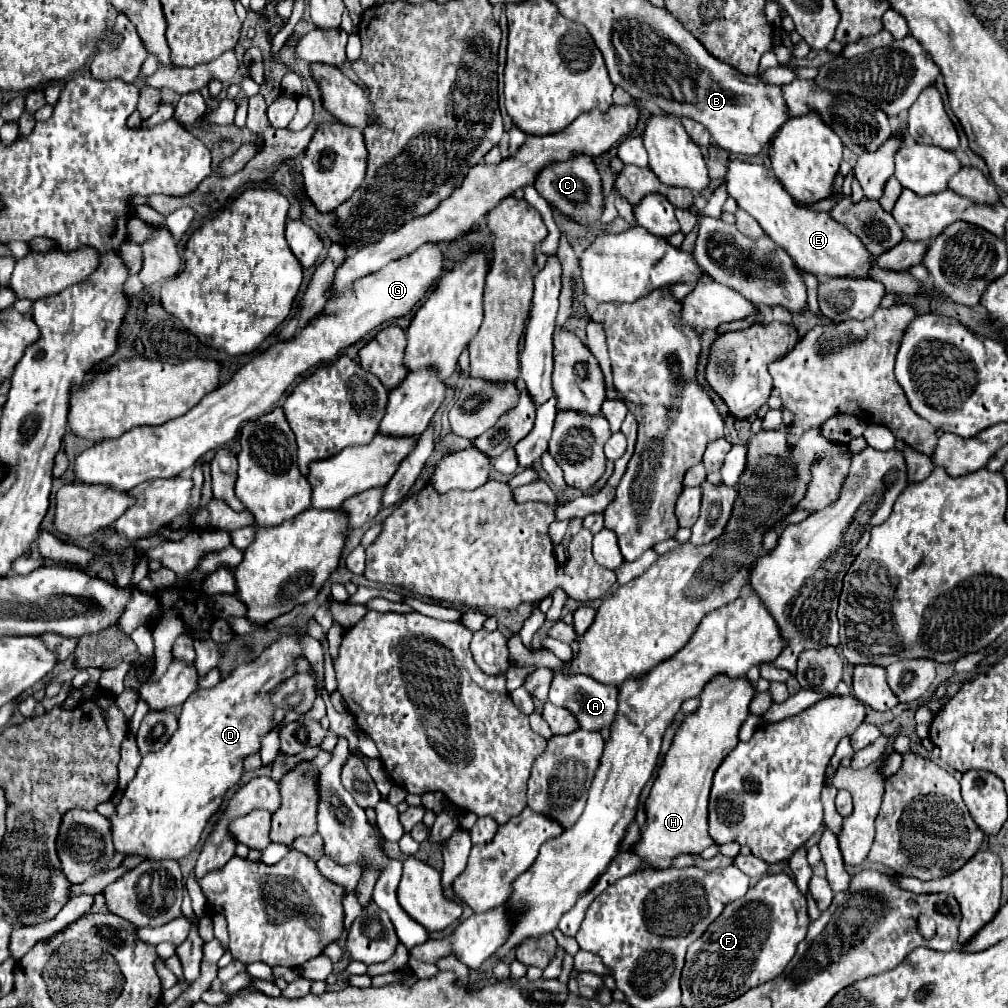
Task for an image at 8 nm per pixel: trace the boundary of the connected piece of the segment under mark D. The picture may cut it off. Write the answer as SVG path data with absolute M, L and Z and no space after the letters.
M298 625L298 631L286 637L280 637L274 645L270 645L262 655L258 655L252 663L240 665L226 679L222 679L212 689L194 691L186 703L182 705L182 713L178 717L180 727L170 737L170 741L156 753L144 755L136 777L128 783L122 801L116 805L116 815L108 817L112 823L112 843L114 849L122 855L142 855L148 861L180 861L190 855L206 827L206 821L220 807L224 793L238 783L242 775L242 757L256 753L260 749L260 735L268 733L272 723L274 707L270 703L270 691L296 673L294 657L302 655L298 639L306 633L306 625Z

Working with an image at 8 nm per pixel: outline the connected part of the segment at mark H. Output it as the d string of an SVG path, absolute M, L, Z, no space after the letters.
M718 675L700 693L700 707L684 717L646 799L648 821L640 829L642 839L634 847L634 853L644 859L642 867L664 869L670 867L672 857L680 853L702 853L714 845L708 833L708 793L712 777L722 759L738 745L738 731L750 715L754 695L756 687L746 677L732 679Z

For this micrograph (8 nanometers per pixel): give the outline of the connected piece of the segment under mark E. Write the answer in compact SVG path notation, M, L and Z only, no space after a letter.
M730 159L728 163L728 173L726 173L726 185L730 197L738 201L738 205L748 211L764 229L764 233L786 253L794 259L794 263L816 277L868 277L868 279L878 279L886 285L888 293L896 295L912 295L918 291L928 291L936 293L932 287L922 285L916 281L908 271L894 273L894 271L884 271L884 269L872 269L870 267L870 253L864 249L862 241L850 233L842 223L834 221L828 213L816 213L804 207L798 207L788 191L780 185L780 181L770 175L762 165L754 163L744 163L740 159Z

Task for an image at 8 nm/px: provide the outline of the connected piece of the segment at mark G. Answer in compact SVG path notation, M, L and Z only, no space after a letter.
M440 243L440 245L422 245L418 247L414 253L406 255L406 257L400 257L392 263L388 263L384 269L360 279L354 283L354 291L346 291L342 295L336 297L336 301L328 301L326 303L326 309L316 315L304 331L296 333L294 339L288 339L284 343L278 343L270 349L266 349L262 355L254 357L248 365L244 365L242 369L238 369L234 373L234 377L220 385L218 389L214 389L212 393L208 393L194 409L190 409L186 415L178 417L178 419L172 419L172 421L166 421L164 425L158 425L158 427L134 427L130 431L126 431L122 437L116 437L116 439L102 439L98 443L94 443L92 447L88 447L86 451L82 451L78 457L76 457L76 463L74 463L74 477L76 481L80 483L96 483L96 485L106 485L110 489L118 489L118 491L130 491L134 489L136 485L148 481L148 479L156 479L156 477L176 477L180 475L182 471L186 471L188 467L192 467L204 453L212 451L212 449L218 449L218 447L224 447L228 445L236 433L240 431L240 427L250 421L250 419L256 419L256 417L262 417L264 413L272 411L272 407L280 401L280 397L284 395L284 391L292 385L292 381L306 373L312 365L320 363L320 361L332 361L336 359L336 355L346 349L348 345L356 343L358 339L362 339L366 333L370 333L372 329L392 321L392 319L398 319L398 317L404 317L406 313L412 311L412 307L416 303L420 303L428 291L432 289L432 285L442 277L444 273L444 251L446 251L446 243Z

